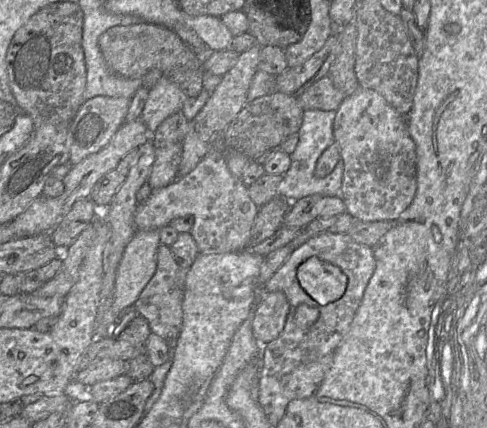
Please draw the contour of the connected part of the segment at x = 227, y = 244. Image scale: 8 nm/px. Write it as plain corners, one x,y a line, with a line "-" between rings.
213,149
207,153
197,164
195,169
186,176
178,177
166,187
152,189
150,196
143,203
137,203
134,214
136,231
161,229
169,226
176,218
192,215
194,224
191,230
199,253
221,254
237,252
248,248
250,234
258,214
259,207
251,199
248,187
241,179
235,177
229,170
225,154

